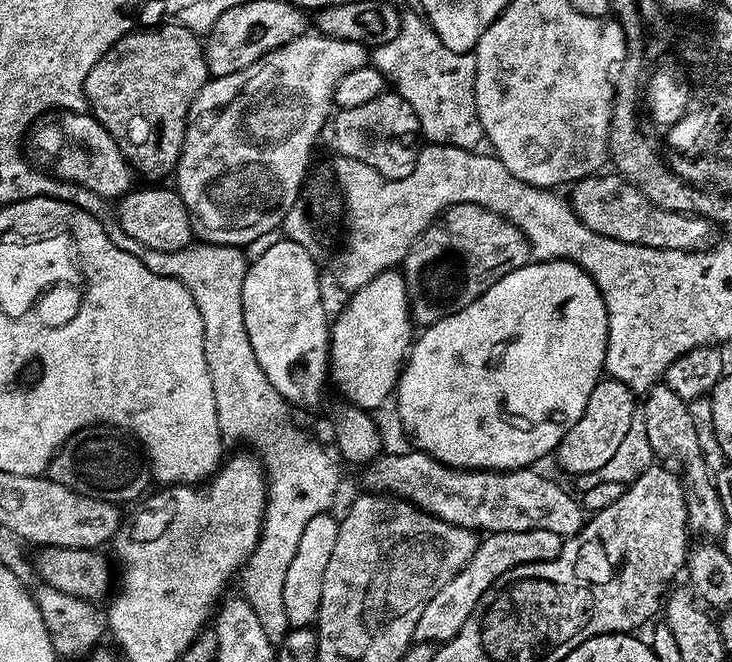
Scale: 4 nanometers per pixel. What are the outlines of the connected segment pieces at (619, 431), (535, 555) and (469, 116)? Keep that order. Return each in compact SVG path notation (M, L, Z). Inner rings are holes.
M601 378L596 381L594 390L586 402L586 410L578 422L562 438L554 453L557 460L568 472L573 472L576 478L590 474L594 470L602 470L610 458L614 458L614 450L626 438L626 430L630 430L630 422L638 410L637 393L632 392L622 382L611 378Z
M526 530L525 532L493 532L479 541L466 566L430 602L426 602L426 610L422 610L422 618L418 618L415 639L420 642L443 642L454 638L458 630L462 630L462 622L470 618L474 606L478 606L478 598L490 590L490 586L506 570L519 564L542 562L554 558L562 550L565 537L554 534L551 530ZM485 539L485 540L484 540Z
M419 11L416 12L403 13L402 30L398 38L394 38L394 42L386 42L371 49L371 63L383 73L387 81L392 83L393 80L398 95L406 102L410 102L410 106L414 106L414 114L418 114L420 123L420 135L427 143L475 149L479 145L476 143L484 140L482 122L476 109L476 53L450 50L450 46L446 46L442 38L438 38L436 31L428 25L427 19Z

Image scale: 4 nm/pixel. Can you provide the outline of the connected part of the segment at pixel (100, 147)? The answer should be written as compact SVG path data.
M76 111L48 114L32 125L26 136L26 148L31 159L57 180L86 186L86 190L94 190L94 194L99 196L119 198L126 195L134 187L132 165L122 154L118 142L114 142L114 138L98 123L95 116L87 111Z

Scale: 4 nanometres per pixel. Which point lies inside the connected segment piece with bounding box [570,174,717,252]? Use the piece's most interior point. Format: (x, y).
(611, 206)

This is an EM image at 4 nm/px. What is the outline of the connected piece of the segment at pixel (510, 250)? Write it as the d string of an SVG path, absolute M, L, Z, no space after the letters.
M455 204L440 213L432 225L412 244L404 257L402 271L404 281L408 284L408 295L412 306L412 318L417 325L427 326L446 318L450 314L458 314L470 302L474 302L494 282L506 278L514 270L526 266L532 260L532 248L528 245L526 234L496 212L477 204Z

